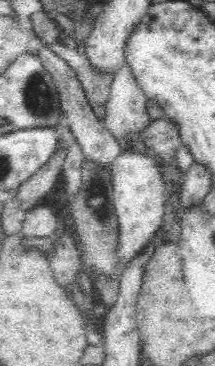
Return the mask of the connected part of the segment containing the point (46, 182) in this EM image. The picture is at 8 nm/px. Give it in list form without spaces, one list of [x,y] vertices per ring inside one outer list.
[[[65,146],[59,147],[51,158],[18,188],[16,197],[26,211],[30,211],[39,198],[43,198],[45,194],[49,194],[53,190],[61,176],[67,153],[68,150]]]

